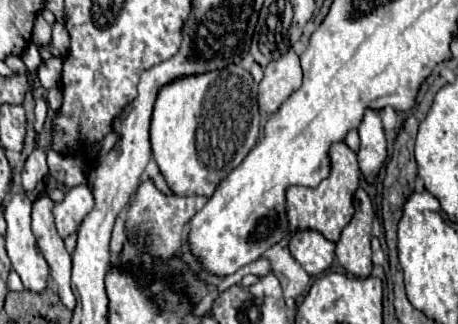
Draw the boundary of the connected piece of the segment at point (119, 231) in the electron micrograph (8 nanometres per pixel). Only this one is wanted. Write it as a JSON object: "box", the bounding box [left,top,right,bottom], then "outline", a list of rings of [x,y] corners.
{"box":[111,214,125,254],"outline":[[[119,214],[113,226],[113,234],[111,234],[111,252],[119,254],[123,248],[123,240],[125,240],[125,214]]]}

